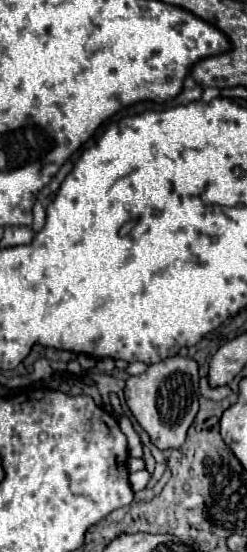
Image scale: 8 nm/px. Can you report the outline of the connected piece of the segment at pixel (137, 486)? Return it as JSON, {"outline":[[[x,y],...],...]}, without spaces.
{"outline":[[[143,467],[141,471],[135,471],[135,473],[129,475],[129,481],[131,481],[133,491],[143,491],[147,487],[149,479],[151,479],[151,473],[147,471],[147,467]]]}

